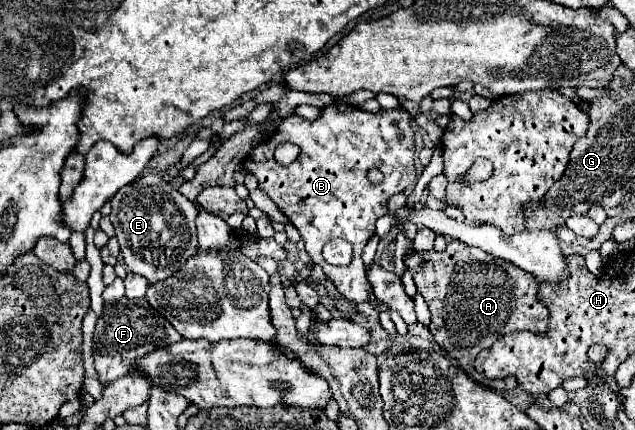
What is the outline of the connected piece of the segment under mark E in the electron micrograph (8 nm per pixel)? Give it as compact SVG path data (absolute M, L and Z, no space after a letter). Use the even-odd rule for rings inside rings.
M143 174L123 186L111 200L109 218L115 226L115 236L119 238L127 268L143 276L149 284L177 274L199 250L195 208L179 190L157 174Z

